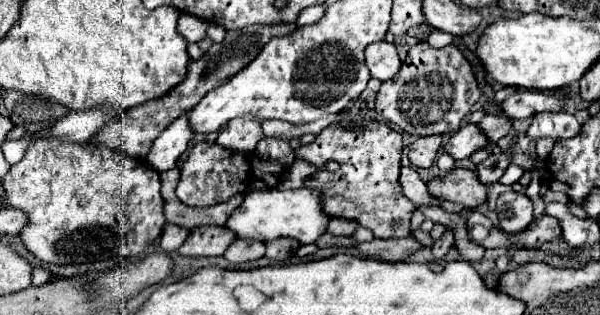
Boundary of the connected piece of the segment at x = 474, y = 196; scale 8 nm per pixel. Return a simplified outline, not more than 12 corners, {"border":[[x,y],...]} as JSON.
{"border":[[451,169],[429,181],[433,195],[471,209],[487,201],[475,171]]}

